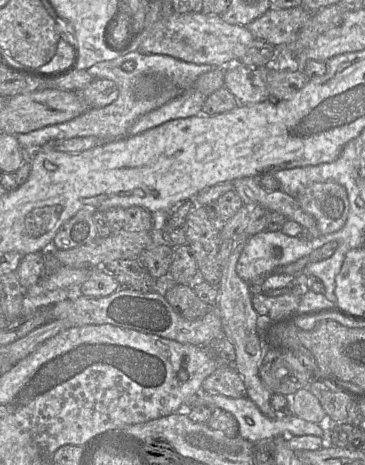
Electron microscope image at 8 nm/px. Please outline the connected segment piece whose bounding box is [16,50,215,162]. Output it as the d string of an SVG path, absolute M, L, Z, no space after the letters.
M139 50L123 54L113 60L98 62L87 69L88 73L94 79L108 79L113 81L117 85L119 90L119 95L117 99L105 107L88 109L83 114L69 121L49 125L38 130L17 135L17 140L22 146L25 162L31 162L31 157L36 149L56 140L94 136L97 137L101 141L101 143L105 143L118 138L127 137L127 131L129 127L138 118L161 107L165 103L180 95L184 90L193 88L192 86L194 82L200 75L207 73L214 68L215 67L207 64L188 63L168 55L143 54Z

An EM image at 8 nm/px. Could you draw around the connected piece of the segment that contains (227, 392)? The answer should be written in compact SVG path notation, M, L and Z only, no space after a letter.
M220 365L205 378L202 389L207 393L224 395L231 398L246 397L245 385L232 365Z

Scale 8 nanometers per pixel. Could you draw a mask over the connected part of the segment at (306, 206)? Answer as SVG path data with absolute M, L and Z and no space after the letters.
M316 182L308 185L295 199L303 211L315 219L320 235L340 230L347 220L347 191L337 182Z

